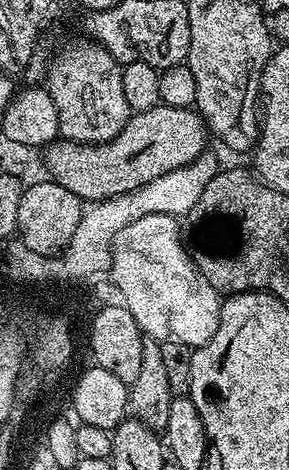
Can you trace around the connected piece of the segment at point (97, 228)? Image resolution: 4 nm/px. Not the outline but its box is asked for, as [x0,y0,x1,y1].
[60,151,219,277]

